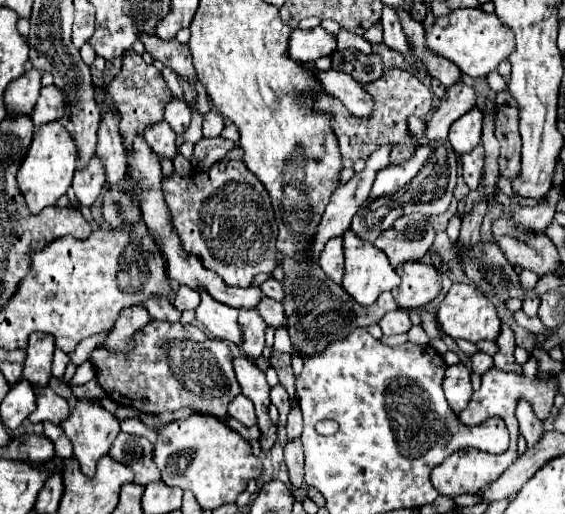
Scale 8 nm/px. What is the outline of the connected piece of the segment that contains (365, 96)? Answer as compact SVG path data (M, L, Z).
M329 69L329 71L317 71L317 79L323 83L325 93L337 97L349 111L353 117L371 117L373 113L373 97L369 97L369 93L365 93L365 87L357 81L353 81L353 77Z

